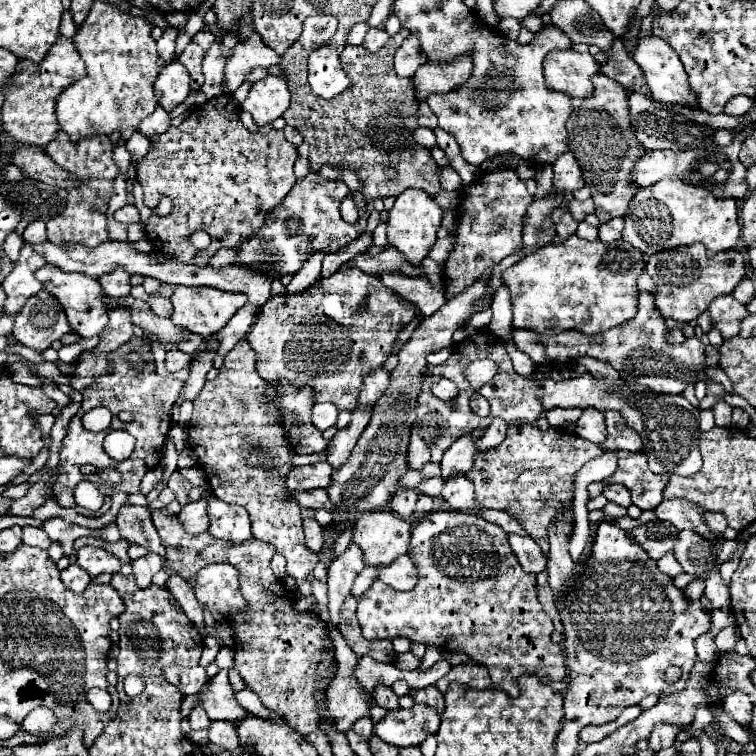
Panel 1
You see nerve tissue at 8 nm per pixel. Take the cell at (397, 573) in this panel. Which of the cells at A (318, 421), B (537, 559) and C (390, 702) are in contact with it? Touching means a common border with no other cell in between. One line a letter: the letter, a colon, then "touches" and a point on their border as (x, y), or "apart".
A: apart
B: apart
C: apart

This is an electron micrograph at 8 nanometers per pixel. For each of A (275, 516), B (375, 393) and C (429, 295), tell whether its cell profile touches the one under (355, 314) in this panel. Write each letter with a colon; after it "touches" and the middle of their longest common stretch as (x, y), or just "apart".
A: touches (255, 362)
B: touches (363, 381)
C: touches (394, 290)

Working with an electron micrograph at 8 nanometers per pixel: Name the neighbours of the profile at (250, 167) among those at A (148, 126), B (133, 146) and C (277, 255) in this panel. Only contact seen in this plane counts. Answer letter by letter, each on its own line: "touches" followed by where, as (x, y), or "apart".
A: touches (161, 133)
B: touches (145, 155)
C: touches (265, 216)

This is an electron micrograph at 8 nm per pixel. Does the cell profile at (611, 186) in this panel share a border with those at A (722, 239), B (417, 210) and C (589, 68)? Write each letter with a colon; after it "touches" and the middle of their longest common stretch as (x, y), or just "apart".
A: touches (629, 203)
B: apart
C: touches (592, 86)

